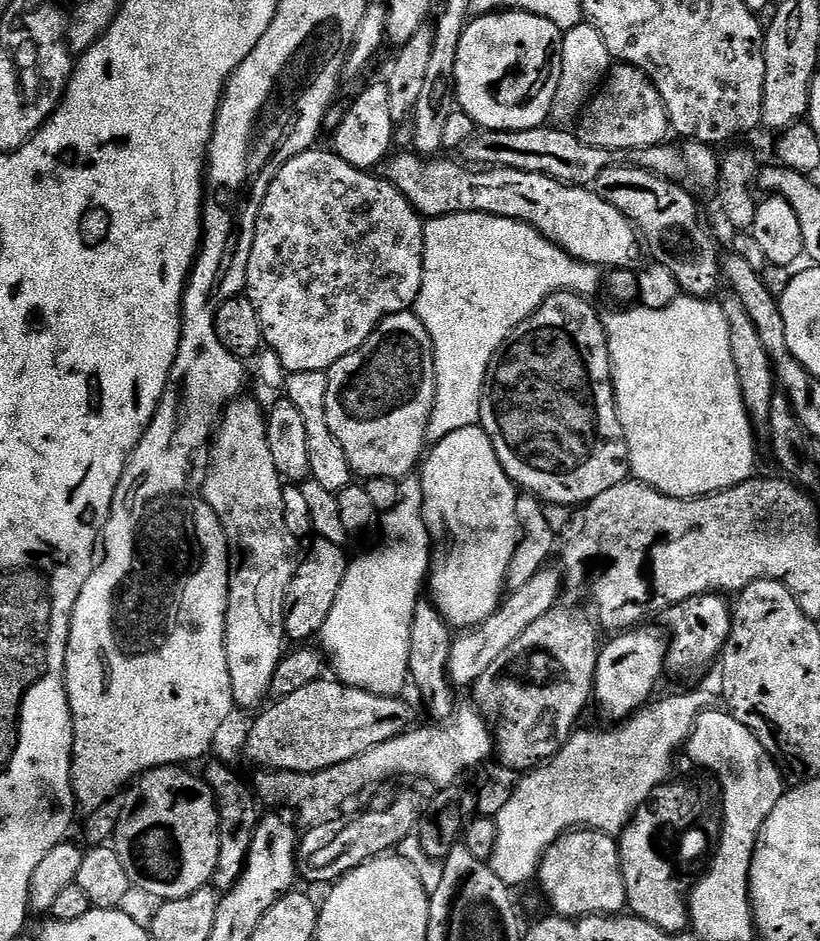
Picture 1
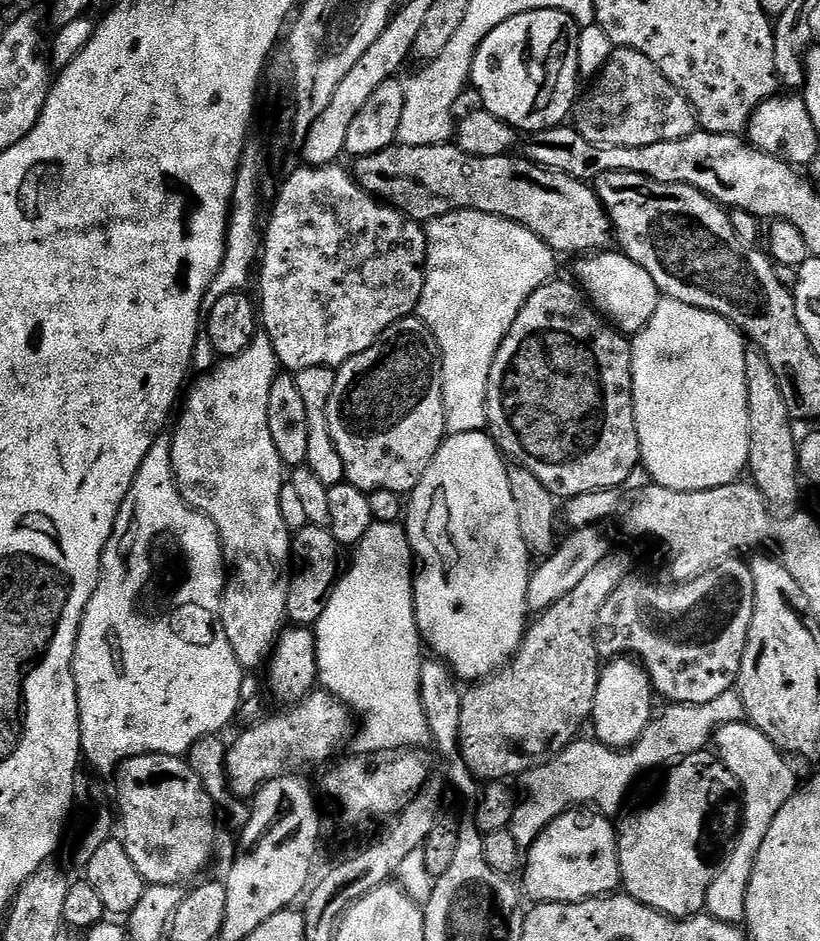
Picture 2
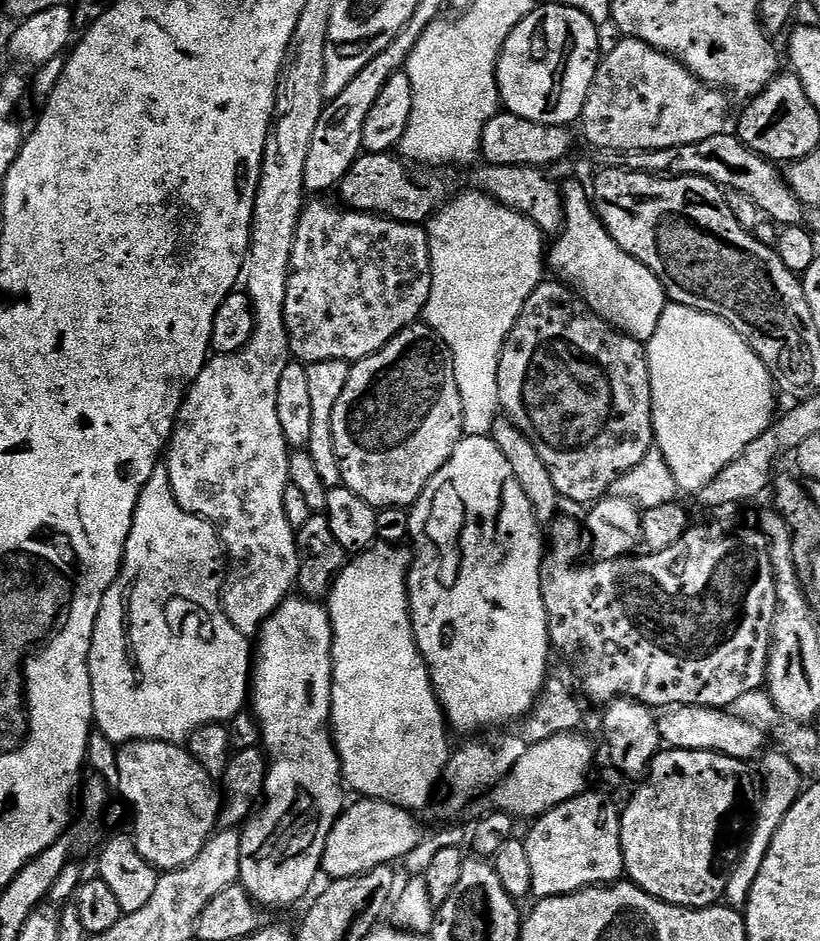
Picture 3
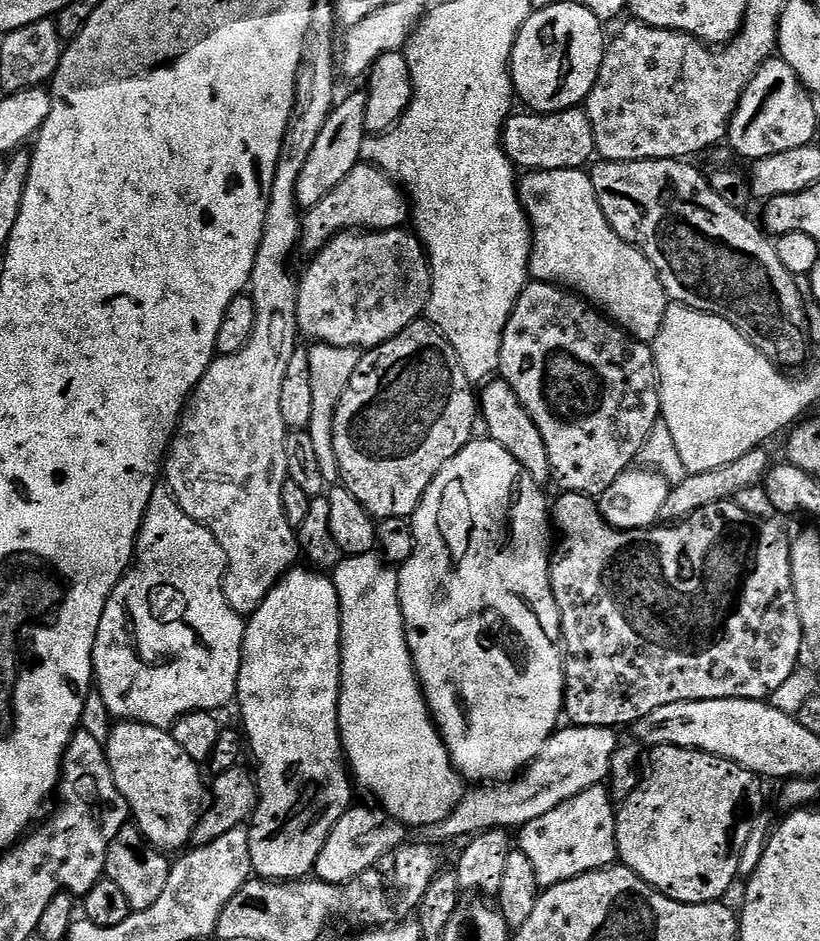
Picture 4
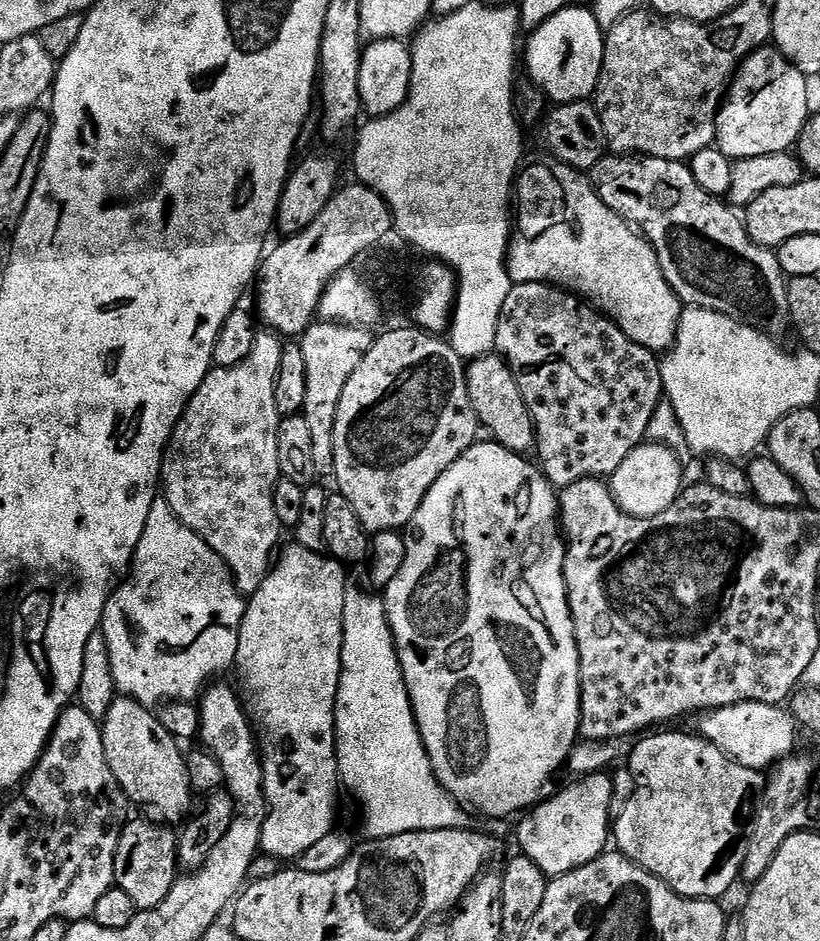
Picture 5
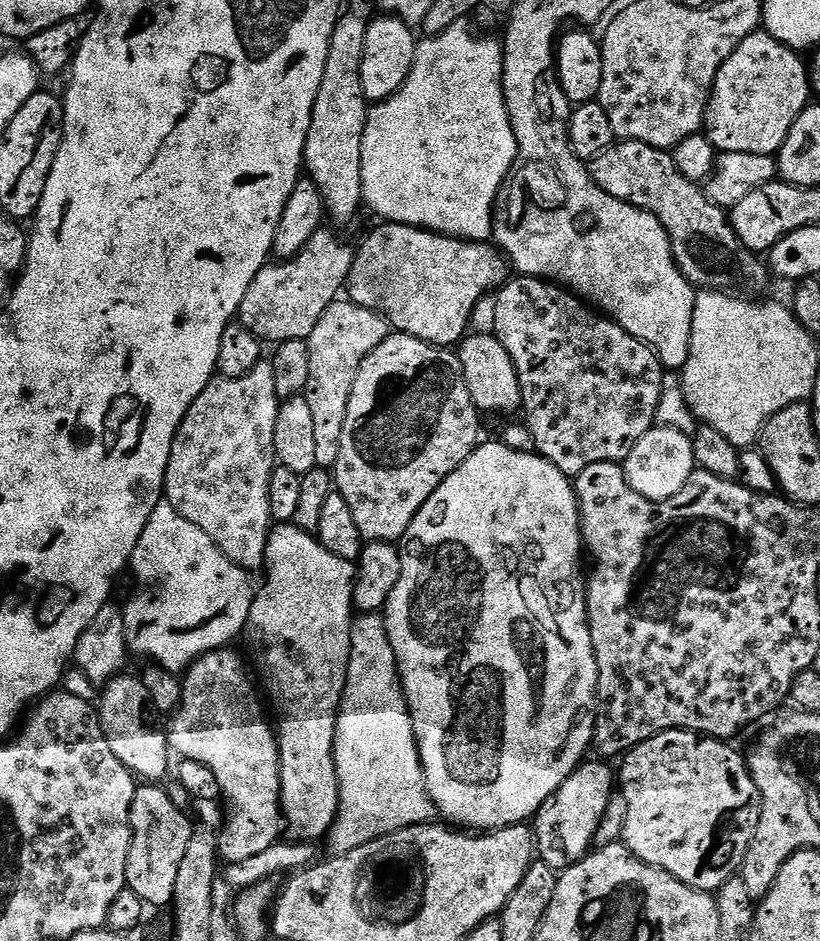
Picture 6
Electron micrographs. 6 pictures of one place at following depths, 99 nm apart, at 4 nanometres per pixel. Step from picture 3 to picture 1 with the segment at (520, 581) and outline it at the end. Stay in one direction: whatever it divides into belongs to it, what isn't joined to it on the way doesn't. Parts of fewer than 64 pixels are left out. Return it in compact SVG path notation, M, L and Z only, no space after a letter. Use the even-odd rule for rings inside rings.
M477 426L446 434L446 438L435 441L436 449L427 453L423 465L422 507L424 521L432 536L431 597L444 619L456 630L471 630L495 615L505 599L508 571L514 550L520 544L520 519L516 513L518 488L500 461L498 448L492 445L491 438L482 429Z

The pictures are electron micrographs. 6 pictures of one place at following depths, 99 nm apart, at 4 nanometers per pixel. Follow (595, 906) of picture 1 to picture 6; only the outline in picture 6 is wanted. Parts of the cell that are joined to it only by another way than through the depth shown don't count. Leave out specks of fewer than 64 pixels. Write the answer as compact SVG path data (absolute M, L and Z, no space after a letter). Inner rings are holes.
M596 758L581 763L535 814L534 835L539 859L557 874L565 872L593 851L598 822L602 822L602 814L606 814L606 806L614 791L613 769L611 772L604 764L607 763Z

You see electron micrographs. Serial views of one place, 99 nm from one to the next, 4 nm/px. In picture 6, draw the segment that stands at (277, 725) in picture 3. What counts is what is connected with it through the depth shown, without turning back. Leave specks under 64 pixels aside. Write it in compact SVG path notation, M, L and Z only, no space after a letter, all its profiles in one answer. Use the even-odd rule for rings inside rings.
M292 522L277 523L269 531L264 562L268 577L252 597L246 636L252 639L264 688L280 715L276 741L280 747L281 813L287 835L289 832L289 837L298 842L316 842L331 831L340 806L340 783L332 748L336 745L336 717L348 681L354 619L352 585L356 582L357 565L330 554L313 533L302 531Z

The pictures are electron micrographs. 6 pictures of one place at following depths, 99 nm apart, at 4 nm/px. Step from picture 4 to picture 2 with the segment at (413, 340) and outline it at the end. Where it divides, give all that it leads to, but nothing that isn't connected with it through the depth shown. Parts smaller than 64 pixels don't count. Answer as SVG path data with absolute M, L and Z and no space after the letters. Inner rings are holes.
M416 314L394 322L370 350L362 350L362 354L336 369L334 394L330 394L328 403L328 425L332 444L338 450L338 458L342 458L347 483L367 493L390 490L411 494L416 489L448 432L443 381L444 363L440 361L438 342Z

